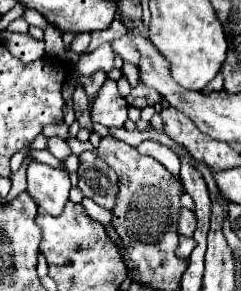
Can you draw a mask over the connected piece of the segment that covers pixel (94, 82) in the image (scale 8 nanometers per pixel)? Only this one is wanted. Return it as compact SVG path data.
M98 70L94 73L94 76L78 76L77 79L82 84L87 96L89 98L94 98L104 81L106 80L107 75L103 70Z

